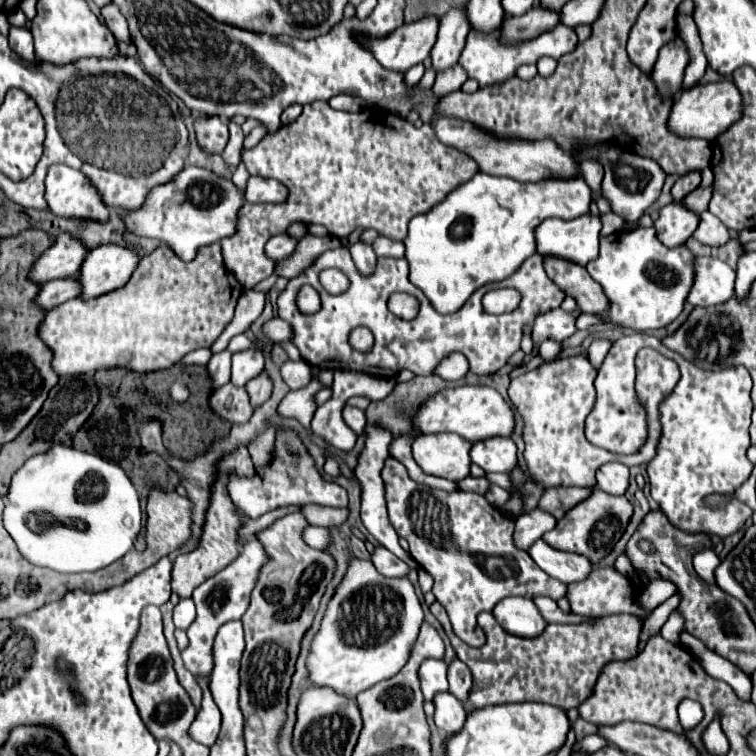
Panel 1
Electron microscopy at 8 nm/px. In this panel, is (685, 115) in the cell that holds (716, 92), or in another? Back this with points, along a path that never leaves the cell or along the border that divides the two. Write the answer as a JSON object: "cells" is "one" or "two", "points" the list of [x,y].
{"cells":"one","points":[[707,113]]}

